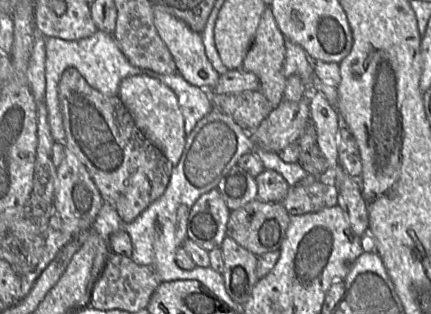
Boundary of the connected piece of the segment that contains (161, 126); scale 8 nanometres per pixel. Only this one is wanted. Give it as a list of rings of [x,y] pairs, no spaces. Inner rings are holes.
[[[134,75],[122,80],[118,96],[143,135],[163,153],[172,166],[177,165],[182,156],[187,135],[176,94],[155,78]]]

